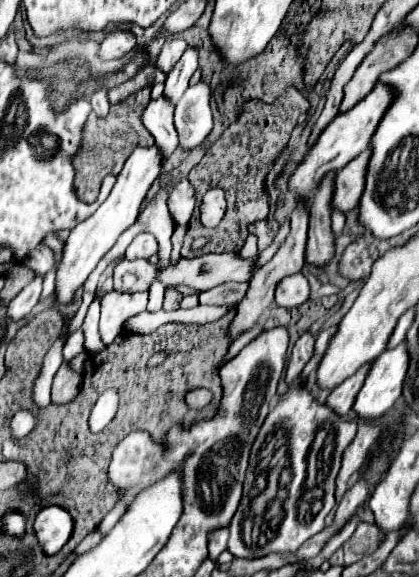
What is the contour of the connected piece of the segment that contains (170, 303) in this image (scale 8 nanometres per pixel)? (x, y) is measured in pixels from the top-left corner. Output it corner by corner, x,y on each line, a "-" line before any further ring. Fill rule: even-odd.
167,287
167,291
165,291
165,303
163,303
163,309
177,309
179,307
179,303
181,303
181,299
183,299
183,295
175,289
175,287

